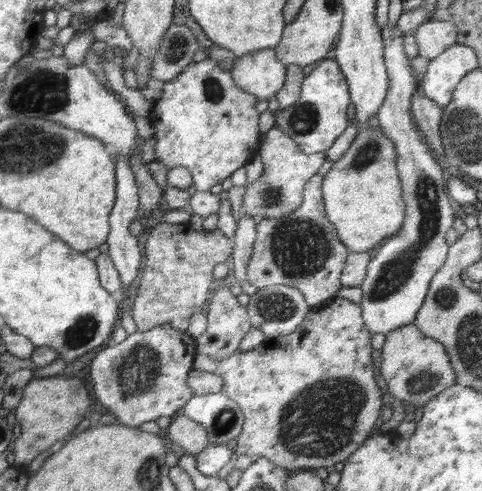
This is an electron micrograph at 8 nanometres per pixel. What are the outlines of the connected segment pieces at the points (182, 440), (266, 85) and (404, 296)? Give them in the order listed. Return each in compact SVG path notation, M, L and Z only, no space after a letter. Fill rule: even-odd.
M180 414L169 427L168 439L184 448L186 454L199 455L212 444L209 436L210 433L203 424L185 414Z
M273 48L237 58L232 73L246 92L265 100L274 97L286 80L286 68Z
M386 24L382 30L385 38L385 60L389 68L390 88L386 100L378 111L380 129L394 141L398 156L398 170L406 201L406 220L397 235L390 236L368 263L365 279L359 284L362 289L363 320L370 332L387 335L405 327L417 318L422 303L428 298L432 277L445 264L448 244L444 240L448 228L454 222L454 210L446 196L442 170L428 154L430 148L422 144L414 120L410 114L410 98L416 93L414 76L408 66L404 50L404 36L397 26Z

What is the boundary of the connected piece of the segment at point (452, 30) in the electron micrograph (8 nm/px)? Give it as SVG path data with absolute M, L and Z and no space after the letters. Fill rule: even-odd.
M430 19L420 25L412 35L415 37L419 56L436 59L458 42L457 26L450 21Z

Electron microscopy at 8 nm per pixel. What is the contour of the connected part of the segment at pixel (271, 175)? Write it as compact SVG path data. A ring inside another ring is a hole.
M276 126L262 140L259 154L264 171L256 181L246 185L241 205L242 213L258 219L280 218L296 211L304 202L304 190L309 180L318 174L318 168L327 159L324 153L307 155L302 152L293 138Z

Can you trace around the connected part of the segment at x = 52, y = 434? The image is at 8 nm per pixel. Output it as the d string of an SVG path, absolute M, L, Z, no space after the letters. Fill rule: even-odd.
M35 378L25 390L25 395L17 408L17 420L22 435L17 440L15 453L17 467L28 466L36 456L45 450L56 449L66 442L76 426L90 414L92 396L86 384L78 378Z

